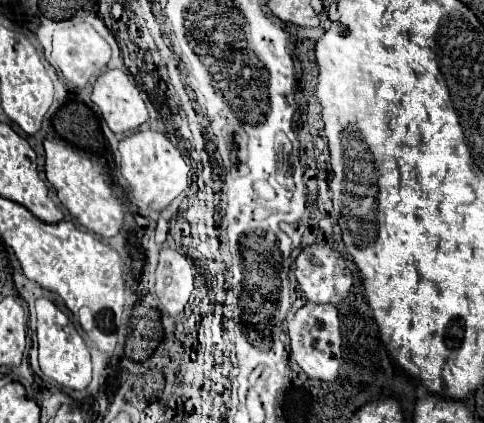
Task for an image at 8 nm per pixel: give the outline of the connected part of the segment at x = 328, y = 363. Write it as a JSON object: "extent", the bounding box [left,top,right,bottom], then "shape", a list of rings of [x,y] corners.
{"extent":[288,302,342,380],"shape":[[[306,302],[288,324],[290,348],[298,366],[318,380],[334,380],[338,376],[340,358],[342,358],[342,338],[340,338],[340,320],[334,304],[314,304]]]}

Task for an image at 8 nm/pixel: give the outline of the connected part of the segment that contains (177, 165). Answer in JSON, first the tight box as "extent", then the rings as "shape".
{"extent":[120,130,190,210],"shape":[[[154,130],[134,132],[124,140],[120,140],[120,154],[122,154],[122,176],[126,178],[132,196],[138,202],[148,204],[152,210],[166,208],[180,192],[186,190],[190,166],[184,162],[182,152],[170,142],[166,134]]]}

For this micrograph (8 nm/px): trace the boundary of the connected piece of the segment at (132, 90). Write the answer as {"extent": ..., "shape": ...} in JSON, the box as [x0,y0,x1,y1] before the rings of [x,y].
{"extent":[92,70,148,134],"shape":[[[106,70],[94,82],[92,102],[102,110],[102,118],[116,134],[132,132],[148,120],[138,86],[122,70]]]}

